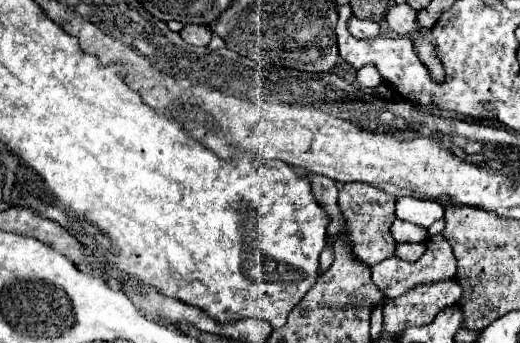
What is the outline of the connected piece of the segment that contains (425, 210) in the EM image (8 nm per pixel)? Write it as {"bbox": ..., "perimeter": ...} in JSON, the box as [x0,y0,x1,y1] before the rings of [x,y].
{"bbox":[396,196,444,228],"perimeter":[[[404,196],[396,199],[396,216],[400,220],[408,220],[418,226],[430,228],[436,220],[440,220],[444,216],[444,212],[436,200]]]}

